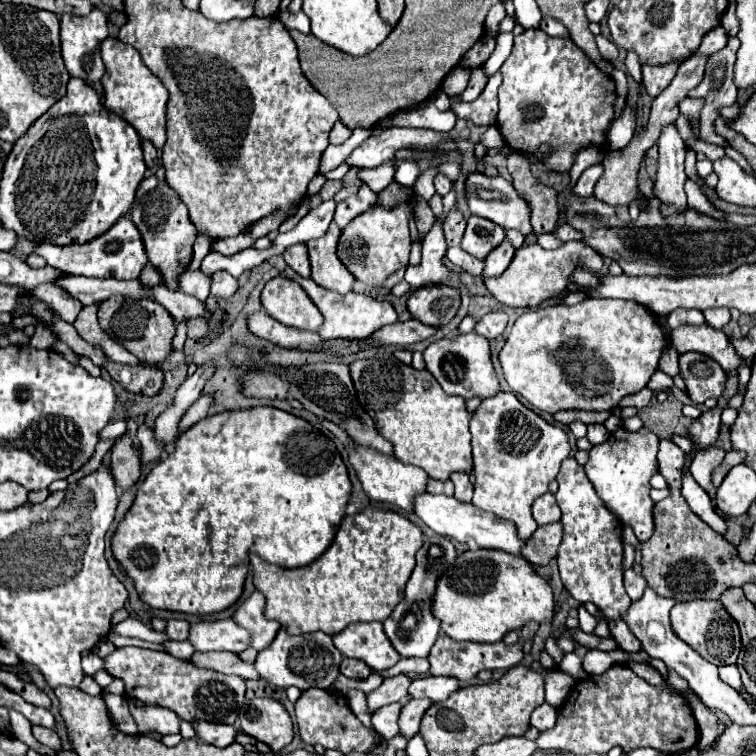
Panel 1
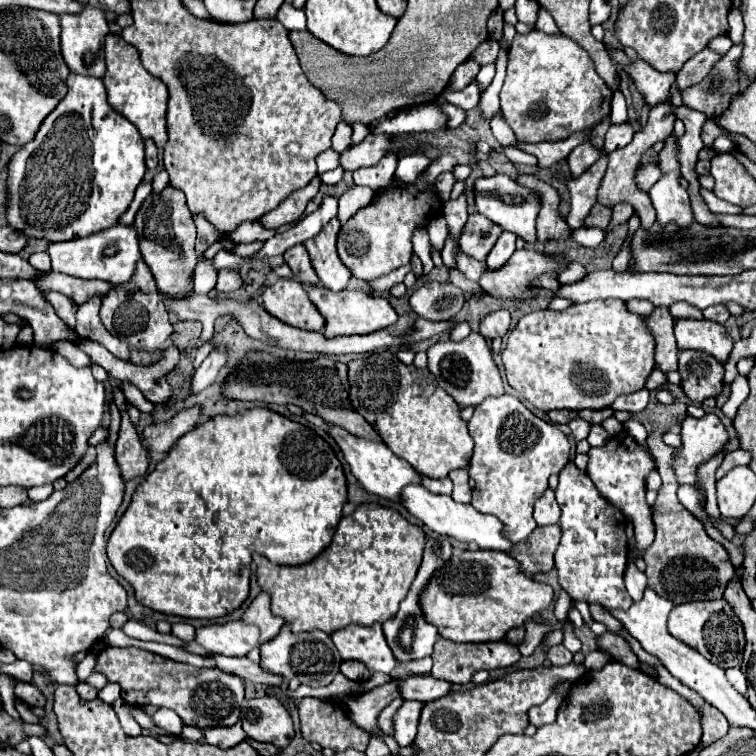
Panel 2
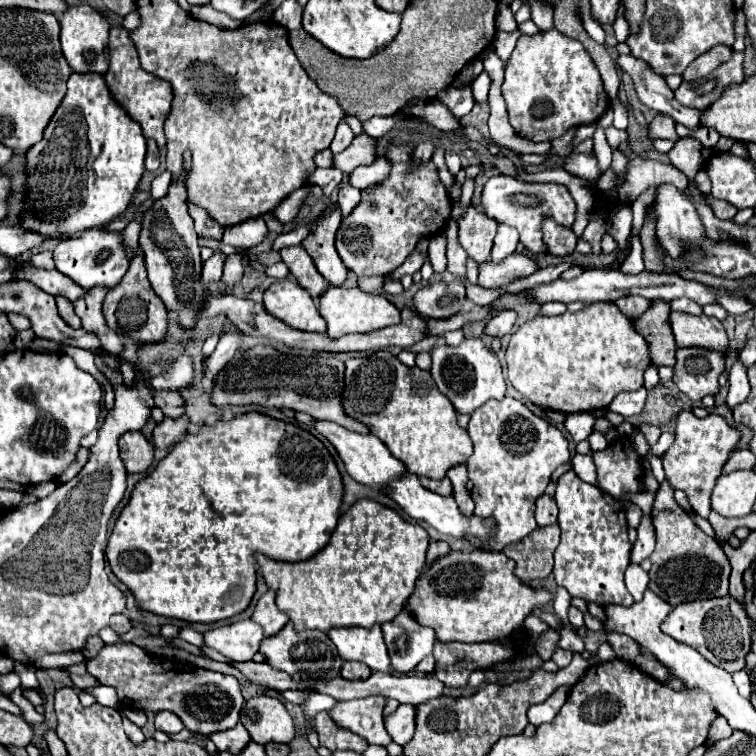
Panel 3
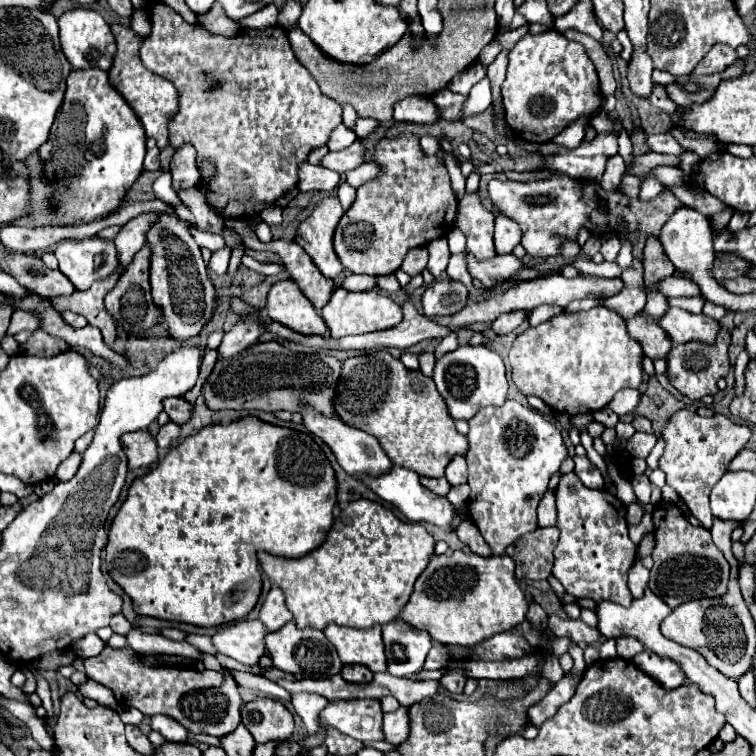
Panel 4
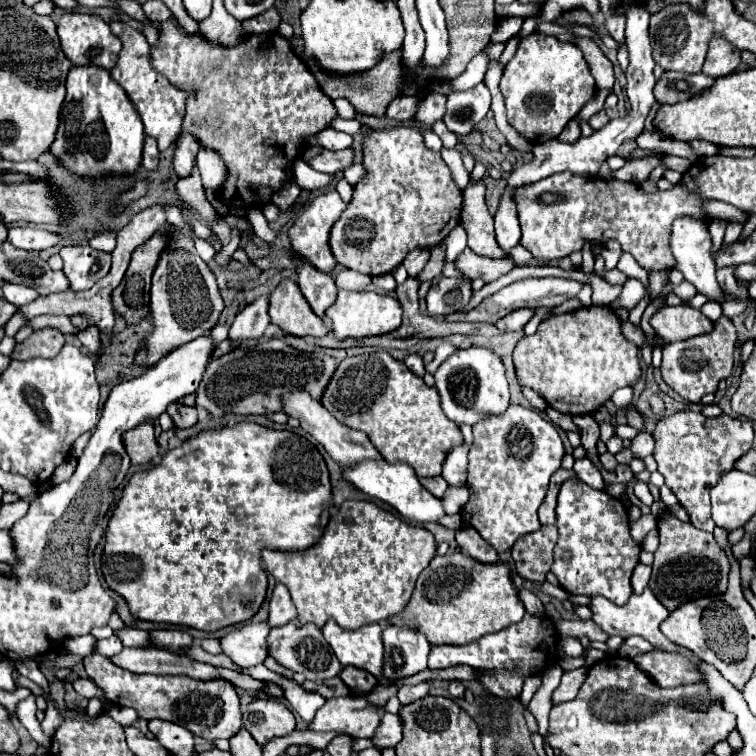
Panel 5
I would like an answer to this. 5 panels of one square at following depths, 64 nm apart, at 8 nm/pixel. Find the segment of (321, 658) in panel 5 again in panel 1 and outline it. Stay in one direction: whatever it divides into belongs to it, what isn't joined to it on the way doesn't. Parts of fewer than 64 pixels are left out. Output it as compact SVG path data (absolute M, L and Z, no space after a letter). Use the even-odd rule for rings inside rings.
M280 628L274 642L258 654L254 666L260 672L260 676L270 684L276 684L280 688L298 686L300 690L308 690L308 688L330 688L330 684L340 674L340 662L342 654L334 646L332 636L320 630L300 636L290 636L284 628Z

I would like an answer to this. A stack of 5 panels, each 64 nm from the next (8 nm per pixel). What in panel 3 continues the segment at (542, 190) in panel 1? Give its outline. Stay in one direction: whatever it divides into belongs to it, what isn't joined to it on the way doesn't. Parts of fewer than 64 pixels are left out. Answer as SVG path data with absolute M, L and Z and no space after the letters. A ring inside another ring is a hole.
M546 218L542 224L544 230L544 242L548 244L550 252L556 256L568 256L576 250L576 234L564 226L558 226L552 218Z

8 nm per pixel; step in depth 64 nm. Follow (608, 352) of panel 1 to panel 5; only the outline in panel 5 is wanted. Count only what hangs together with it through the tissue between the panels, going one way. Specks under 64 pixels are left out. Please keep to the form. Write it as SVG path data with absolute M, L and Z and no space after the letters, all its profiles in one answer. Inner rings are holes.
M610 306L578 308L548 318L536 334L516 344L514 366L520 384L534 388L552 408L572 416L596 412L614 390L640 378L638 346L622 336L620 318Z

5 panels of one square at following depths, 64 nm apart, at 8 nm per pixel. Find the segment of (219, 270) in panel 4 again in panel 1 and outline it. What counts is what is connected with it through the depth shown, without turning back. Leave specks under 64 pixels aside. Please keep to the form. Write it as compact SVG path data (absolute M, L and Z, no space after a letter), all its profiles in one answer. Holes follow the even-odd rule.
M200 270L186 272L179 278L179 290L196 296L198 300L208 298L208 286L210 286L210 278L204 276Z

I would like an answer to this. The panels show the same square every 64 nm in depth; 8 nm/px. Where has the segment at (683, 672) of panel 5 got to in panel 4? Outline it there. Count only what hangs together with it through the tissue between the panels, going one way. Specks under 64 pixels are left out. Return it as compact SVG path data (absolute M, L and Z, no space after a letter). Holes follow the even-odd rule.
M652 650L640 652L638 656L632 658L632 662L636 662L636 666L642 672L652 676L656 682L660 682L668 690L678 688L678 686L682 686L686 682L686 674L682 672L682 668L674 660L662 658L658 654L654 654Z

